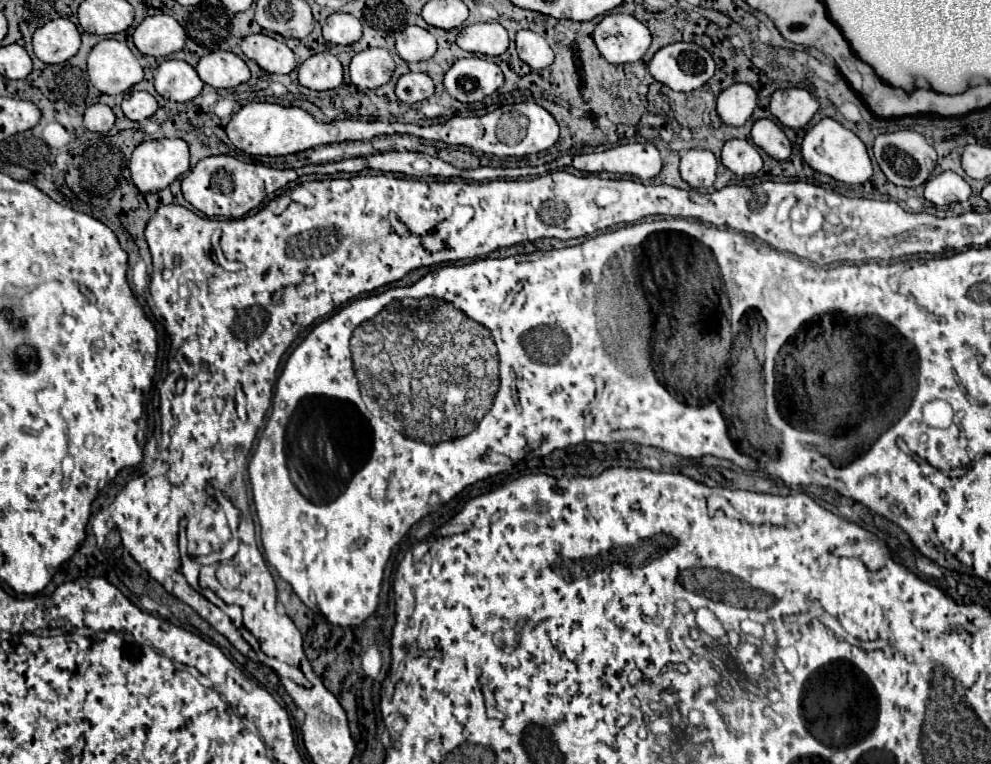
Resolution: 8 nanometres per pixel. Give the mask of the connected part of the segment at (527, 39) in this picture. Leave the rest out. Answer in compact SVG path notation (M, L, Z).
M531 29L517 31L515 45L517 45L517 55L521 57L521 61L531 65L533 69L549 67L555 59L549 43L539 33L535 33Z

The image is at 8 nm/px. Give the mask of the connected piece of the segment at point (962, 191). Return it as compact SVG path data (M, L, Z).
M943 171L941 175L925 183L925 199L933 205L949 205L955 201L967 201L971 187L965 179L953 171Z

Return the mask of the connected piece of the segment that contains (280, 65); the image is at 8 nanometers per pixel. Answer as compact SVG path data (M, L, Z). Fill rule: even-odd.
M249 35L241 41L241 51L267 73L291 73L297 67L293 51L269 35Z

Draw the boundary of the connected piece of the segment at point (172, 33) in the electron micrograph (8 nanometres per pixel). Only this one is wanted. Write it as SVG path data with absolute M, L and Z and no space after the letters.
M171 15L143 19L133 31L133 43L143 55L167 57L185 47L185 31Z

